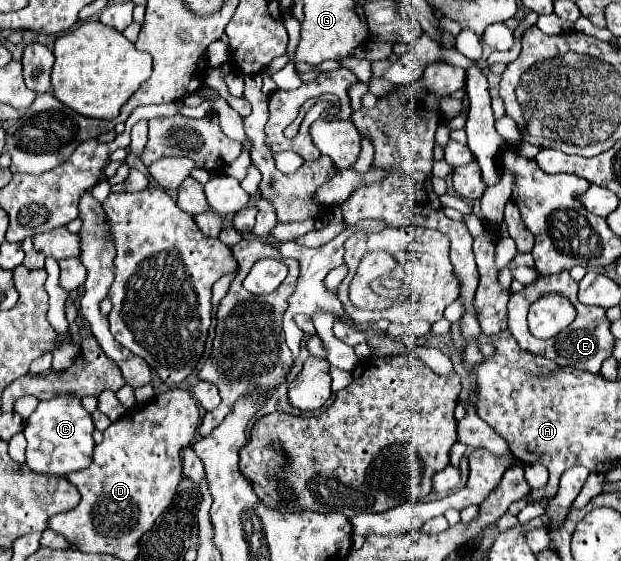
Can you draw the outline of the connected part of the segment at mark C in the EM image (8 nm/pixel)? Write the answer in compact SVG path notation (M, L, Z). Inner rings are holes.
M54 396L50 400L42 400L26 422L24 430L24 436L28 440L26 464L36 474L58 478L76 470L84 470L92 462L94 450L92 432L94 432L92 416L82 408L78 396Z

